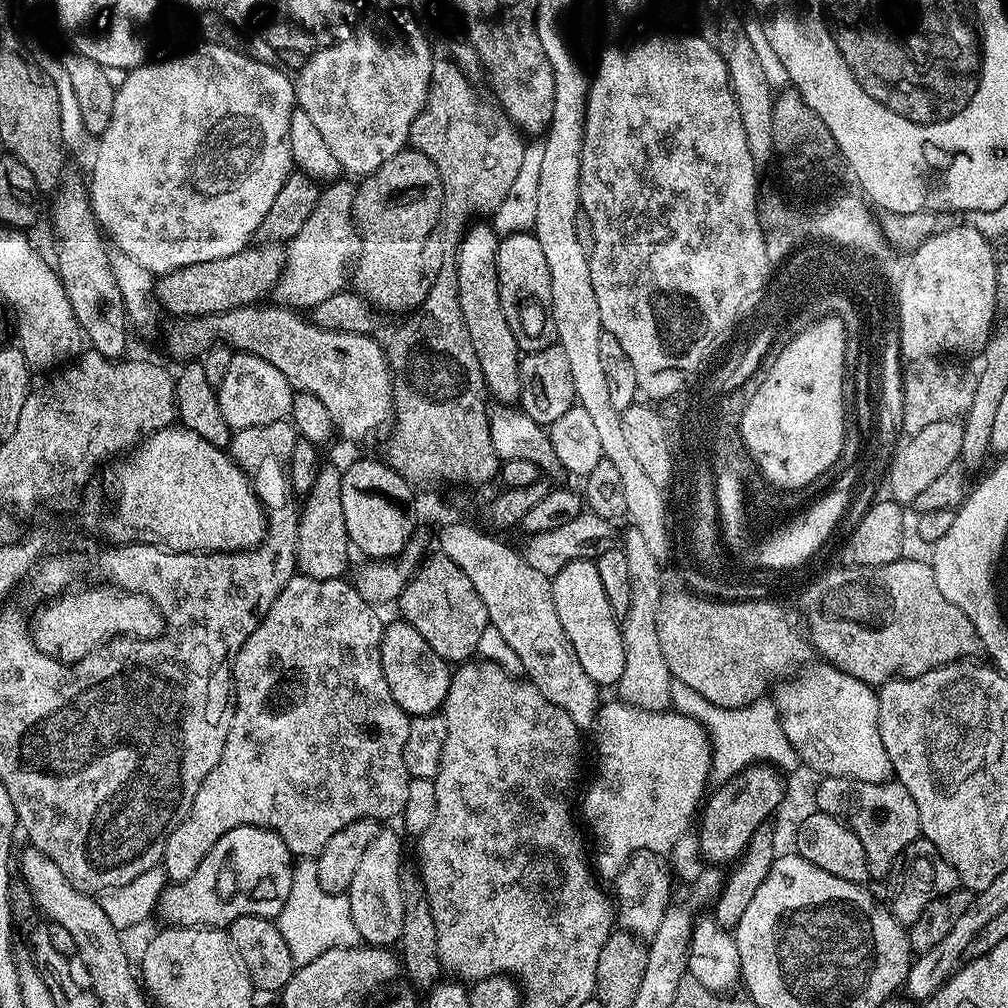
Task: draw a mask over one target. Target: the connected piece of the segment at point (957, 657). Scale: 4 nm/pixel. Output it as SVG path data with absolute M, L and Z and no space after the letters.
M901 558L890 562L886 566L880 566L867 571L852 572L833 572L831 575L825 576L816 587L812 587L811 591L805 597L804 605L808 613L802 619L806 625L806 635L815 651L820 652L825 661L831 664L833 668L842 670L846 674L850 674L854 678L858 678L862 682L873 686L884 684L893 678L907 678L910 676L921 676L930 670L940 668L944 664L955 664L963 661L965 658L972 658L975 652L981 651L980 639L976 637L974 626L970 622L970 618L966 618L966 614L962 614L962 610L958 610L958 606L954 606L954 602L946 602L946 597L942 594L942 590L938 590L938 582L934 578L934 570L931 563L927 559L924 560L908 560L909 558Z

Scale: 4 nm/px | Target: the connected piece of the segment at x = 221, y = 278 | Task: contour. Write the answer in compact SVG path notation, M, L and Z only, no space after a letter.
M272 244L249 246L238 254L214 258L214 262L202 262L161 275L156 281L156 299L168 307L174 318L213 316L216 312L259 305L263 301L260 299L275 289L279 276L280 272L272 268Z

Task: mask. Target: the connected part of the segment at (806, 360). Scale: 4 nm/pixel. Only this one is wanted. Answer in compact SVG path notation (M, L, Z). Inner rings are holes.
M824 320L824 324L816 324L812 332L800 332L794 342L790 342L787 350L779 350L772 360L772 365L768 368L768 373L764 376L764 381L756 388L756 393L752 392L748 397L744 414L740 418L739 443L745 445L756 456L758 467L764 468L768 480L773 480L775 484L804 484L804 480L812 480L820 468L827 464L832 464L832 459L836 456L836 448L840 448L840 361L841 353L844 352L844 340L840 340L840 324L836 320Z

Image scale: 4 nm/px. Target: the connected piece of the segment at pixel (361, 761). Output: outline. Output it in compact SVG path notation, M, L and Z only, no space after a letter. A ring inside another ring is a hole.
M299 574L290 578L286 586L282 586L282 594L274 598L270 610L260 620L260 625L246 638L242 650L238 650L232 666L232 683L234 685L234 707L230 712L230 723L226 734L226 746L222 746L222 758L206 774L202 786L198 786L198 794L194 794L194 806L190 806L190 814L174 831L164 847L164 859L162 867L164 875L169 881L179 882L190 878L194 870L206 858L206 854L230 830L234 830L243 824L252 824L255 828L268 828L276 832L286 842L286 846L296 858L315 858L326 846L326 842L342 826L350 826L355 820L374 820L385 822L391 816L399 817L406 806L406 794L408 793L409 775L406 770L406 762L402 762L402 750L408 733L410 717L394 702L394 694L390 694L390 686L386 686L386 674L382 674L382 662L380 661L380 643L384 633L385 621L375 607L367 604L360 591L347 579L339 580L315 580L309 576Z

